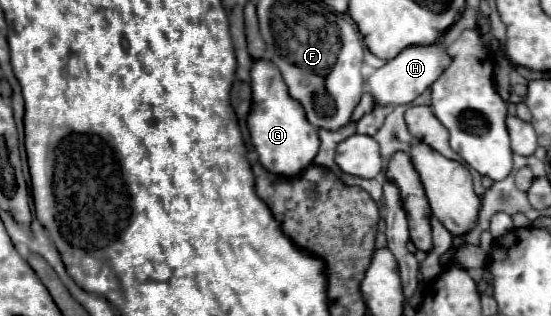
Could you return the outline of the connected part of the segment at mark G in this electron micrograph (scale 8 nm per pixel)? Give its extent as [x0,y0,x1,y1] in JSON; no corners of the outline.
[247,59,319,175]

